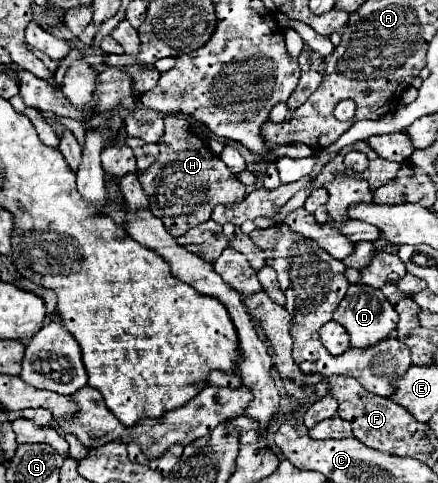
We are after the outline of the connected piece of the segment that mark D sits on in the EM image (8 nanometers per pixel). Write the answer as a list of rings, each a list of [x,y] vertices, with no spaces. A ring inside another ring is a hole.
[[[351,284],[345,298],[341,300],[341,304],[337,306],[333,320],[339,322],[351,336],[351,346],[355,348],[369,348],[385,338],[391,338],[393,330],[397,328],[399,316],[393,310],[393,306],[389,304],[389,300],[385,298],[385,294],[377,288],[371,288],[367,284]]]

